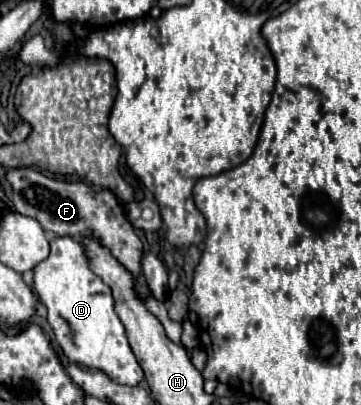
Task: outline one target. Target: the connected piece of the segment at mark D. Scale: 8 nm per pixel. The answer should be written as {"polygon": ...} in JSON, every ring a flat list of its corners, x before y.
{"polygon":[[72,236,50,240,50,254,34,266,34,290,42,304,48,308,48,322,54,328,56,340,70,362,104,370,114,382,136,386,144,372,136,362,124,326,114,312,114,298,110,288,88,268,84,246]]}

